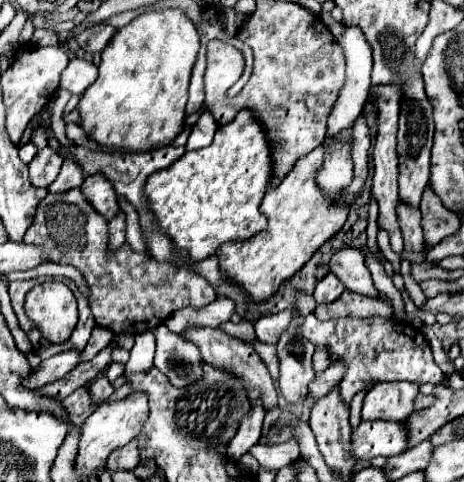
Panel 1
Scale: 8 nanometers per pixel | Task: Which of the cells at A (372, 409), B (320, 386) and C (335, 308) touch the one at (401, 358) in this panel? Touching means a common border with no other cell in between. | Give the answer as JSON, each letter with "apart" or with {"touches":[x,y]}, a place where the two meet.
{"A":{"touches":[393,381]},"B":{"touches":[344,369]},"C":{"touches":[348,317]}}

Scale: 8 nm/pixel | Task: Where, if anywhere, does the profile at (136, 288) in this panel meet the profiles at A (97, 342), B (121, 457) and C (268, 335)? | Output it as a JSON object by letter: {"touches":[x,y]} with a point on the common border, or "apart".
{"A":{"touches":[106,327]},"B":"apart","C":"apart"}

